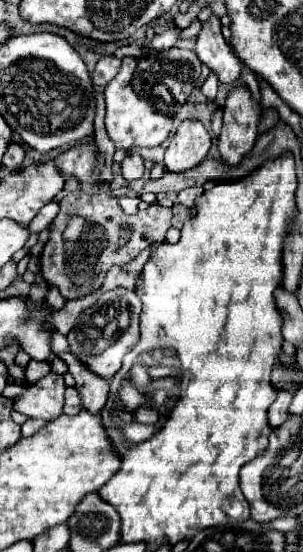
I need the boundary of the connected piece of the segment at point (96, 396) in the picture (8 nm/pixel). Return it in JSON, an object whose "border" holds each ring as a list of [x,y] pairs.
{"border":[[[59,354],[58,357],[69,366],[69,372],[75,378],[75,388],[81,392],[85,410],[99,414],[109,398],[109,380],[91,374],[91,370],[87,370],[87,366],[83,366],[73,354]]]}

